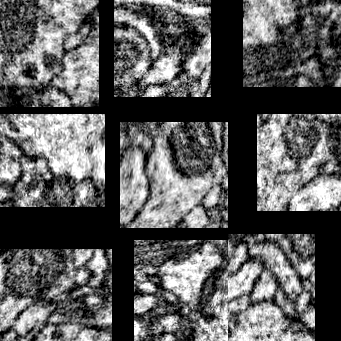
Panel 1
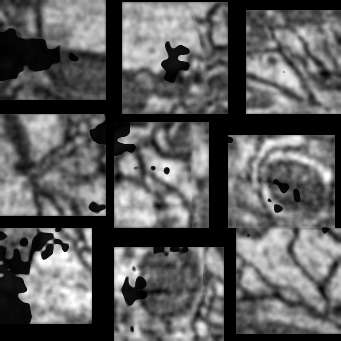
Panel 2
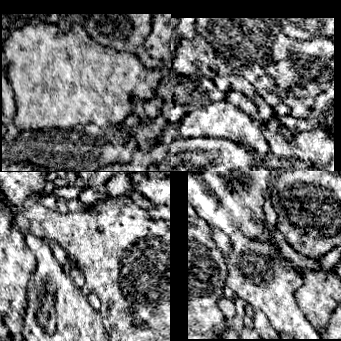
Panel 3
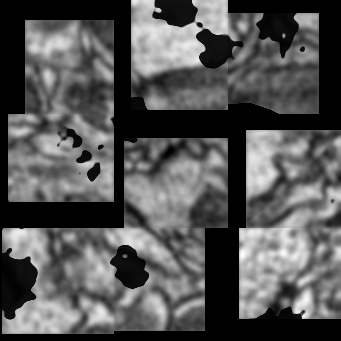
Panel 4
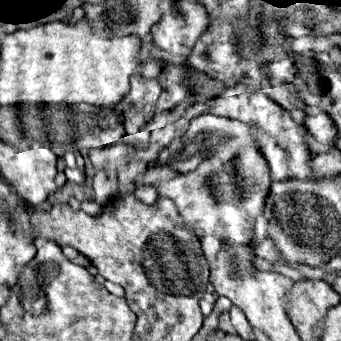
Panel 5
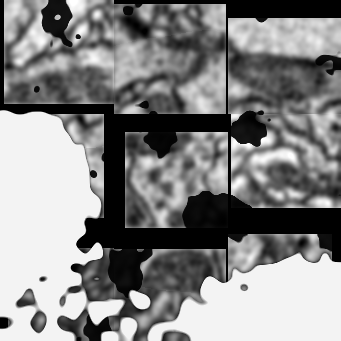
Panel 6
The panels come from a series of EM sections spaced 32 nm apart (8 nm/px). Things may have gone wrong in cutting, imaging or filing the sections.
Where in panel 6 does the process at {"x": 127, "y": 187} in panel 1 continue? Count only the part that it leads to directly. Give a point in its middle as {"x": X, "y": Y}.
{"x": 10, "y": 16}

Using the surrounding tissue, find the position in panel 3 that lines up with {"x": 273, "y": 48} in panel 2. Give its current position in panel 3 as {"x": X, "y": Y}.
{"x": 219, "y": 99}

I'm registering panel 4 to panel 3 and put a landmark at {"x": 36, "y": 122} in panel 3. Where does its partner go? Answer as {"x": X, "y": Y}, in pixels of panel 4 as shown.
{"x": 156, "y": 65}

